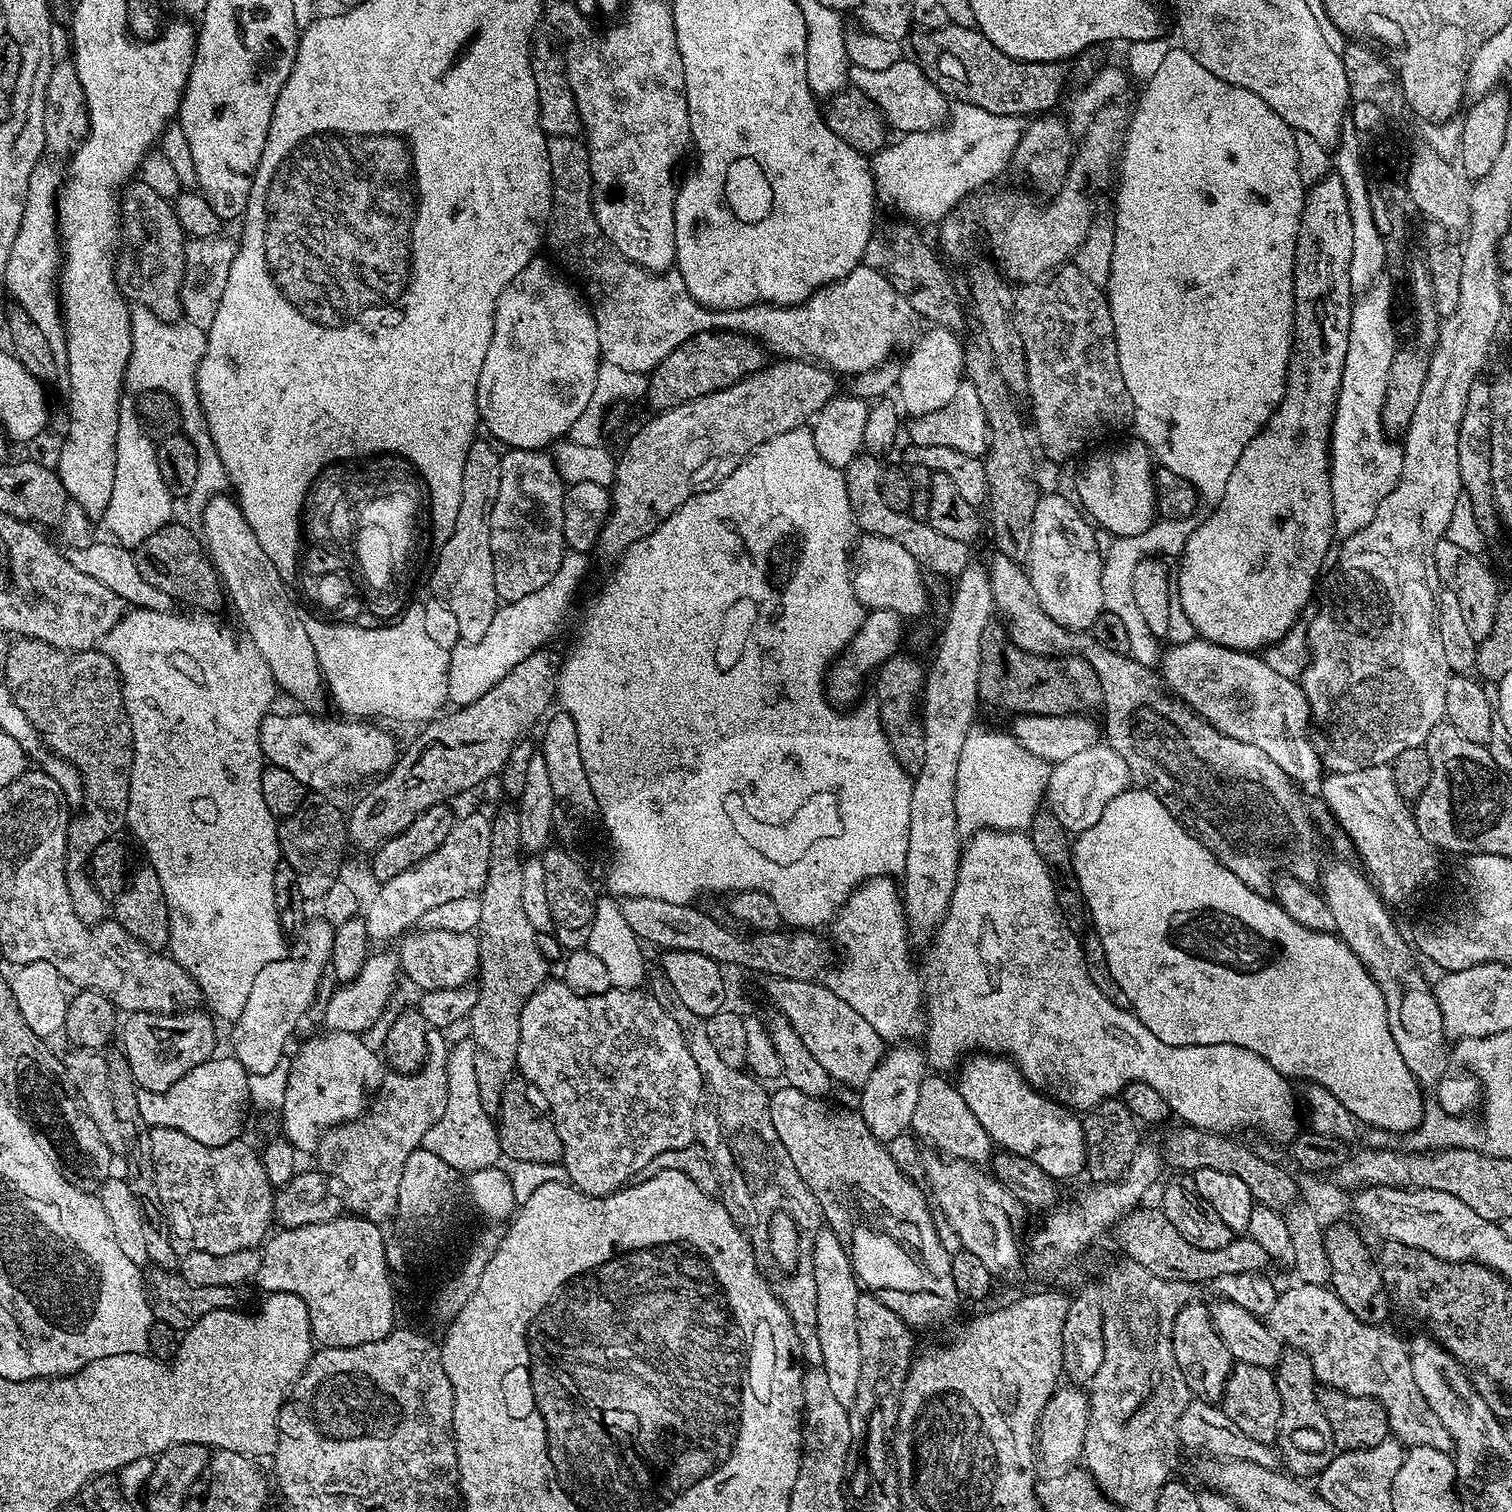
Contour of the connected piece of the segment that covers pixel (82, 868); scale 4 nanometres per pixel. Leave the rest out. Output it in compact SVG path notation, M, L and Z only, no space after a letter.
M27 638L13 639L13 644L9 646L8 653L4 656L4 676L2 682L10 690L10 694L14 698L14 702L18 702L18 710L22 710L22 714L26 714L26 718L30 718L30 722L34 726L34 730L38 730L38 734L44 739L44 745L47 746L57 756L63 760L69 760L74 767L80 772L80 777L84 783L84 802L80 817L73 819L68 825L68 859L66 867L68 870L68 889L72 895L72 905L76 907L76 913L80 915L80 919L85 924L91 926L105 919L104 904L105 897L101 896L99 890L92 885L92 877L86 871L89 867L94 850L102 842L119 837L119 832L125 831L128 819L126 818L126 810L128 809L128 799L130 798L130 770L132 769L132 727L130 726L130 718L126 714L126 706L124 705L124 687L120 681L118 670L114 666L114 662L102 650L93 650L90 652L63 652L61 648L50 646L41 640L30 640Z

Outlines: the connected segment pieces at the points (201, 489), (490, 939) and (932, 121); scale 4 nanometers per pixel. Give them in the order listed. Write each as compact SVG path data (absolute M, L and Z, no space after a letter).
M139 306L133 307L131 309L132 314L132 353L130 354L130 362L128 363L128 369L124 375L124 382L129 393L139 394L141 392L165 392L170 394L170 398L174 398L174 402L178 406L180 411L180 427L182 429L182 434L184 437L189 440L194 446L194 454L198 454L198 482L196 483L198 489L198 496L201 496L201 501L207 502L211 499L212 496L219 496L229 487L228 475L226 474L226 466L222 466L222 457L218 454L218 446L214 444L214 438L211 437L210 426L206 422L206 414L200 408L200 395L198 394L198 386L196 385L196 368L202 362L202 358L206 354L208 349L208 334L207 331L198 326L187 322L173 322L170 320L163 320L155 316L149 308L142 308Z
M515 807L500 808L496 816L491 817L491 822L490 866L486 882L478 893L482 902L482 918L478 929L480 967L478 1002L474 1002L470 1017L470 1039L476 1045L474 1071L478 1073L478 1098L482 1098L482 1110L496 1118L500 1115L504 1081L517 1071L520 1011L524 1003L549 979L550 962L542 950L538 950L537 932L526 918L522 906L525 861L522 859L522 830L518 826L518 811Z
M902 58L886 70L864 70L853 67L850 72L851 87L862 90L870 102L880 107L880 114L889 125L897 128L897 133L934 132L946 121L950 114L950 104L943 92L935 84L919 63L912 58Z

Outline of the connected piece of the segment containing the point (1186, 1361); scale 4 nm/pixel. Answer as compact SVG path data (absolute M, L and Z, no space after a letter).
M1196 1303L1185 1304L1174 1318L1174 1330L1172 1331L1174 1358L1186 1378L1189 1393L1196 1400L1220 1402L1224 1399L1224 1387L1229 1374L1232 1373L1234 1361L1230 1350L1226 1350L1226 1342L1222 1342L1222 1338L1218 1338L1214 1330L1209 1305Z

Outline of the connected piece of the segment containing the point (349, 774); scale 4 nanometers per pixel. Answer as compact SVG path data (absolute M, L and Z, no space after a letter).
M269 712L259 726L259 748L265 761L294 775L307 789L330 790L376 778L388 772L399 759L395 740L366 720L330 720L318 714Z

